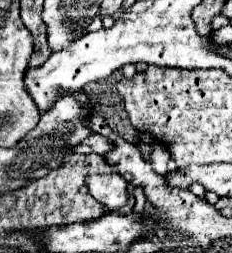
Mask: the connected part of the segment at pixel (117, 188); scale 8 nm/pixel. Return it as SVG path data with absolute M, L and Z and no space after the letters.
M90 173L90 177L86 177L86 185L90 189L90 195L112 211L126 205L128 201L126 181L118 177L118 173Z

